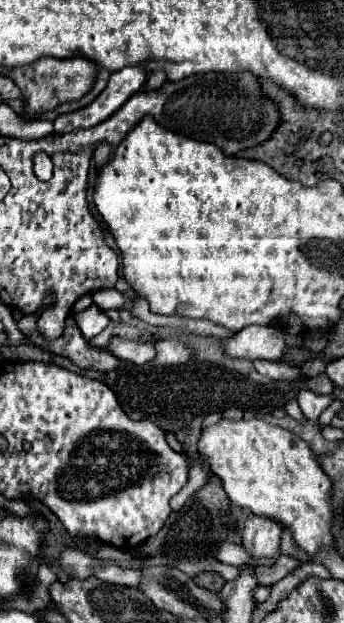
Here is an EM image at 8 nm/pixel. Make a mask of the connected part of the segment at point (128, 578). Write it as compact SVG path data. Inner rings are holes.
M107 566L105 570L95 572L95 576L103 582L119 584L119 586L131 586L131 588L139 588L139 582L141 582L141 570L123 568L123 566Z

